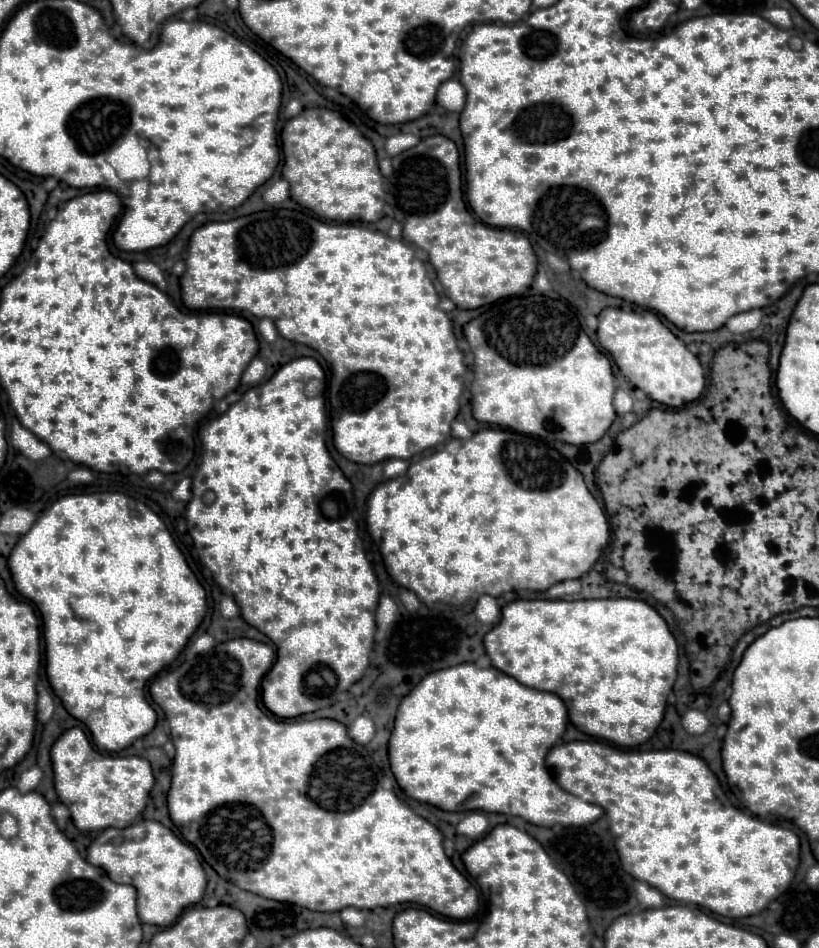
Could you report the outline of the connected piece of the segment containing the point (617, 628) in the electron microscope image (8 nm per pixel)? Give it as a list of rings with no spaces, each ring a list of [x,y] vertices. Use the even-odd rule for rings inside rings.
[[[588,599],[588,601],[524,601],[502,607],[500,623],[484,635],[484,649],[496,669],[510,673],[530,689],[558,693],[566,701],[570,721],[586,735],[618,747],[646,743],[662,721],[666,697],[678,669],[678,645],[666,621],[654,607],[638,599]]]

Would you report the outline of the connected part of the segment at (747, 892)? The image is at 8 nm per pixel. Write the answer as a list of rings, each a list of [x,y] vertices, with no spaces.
[[[572,741],[572,743],[552,747],[548,757],[546,757],[546,765],[550,765],[558,785],[564,791],[568,791],[568,793],[572,793],[572,795],[576,795],[576,797],[580,797],[588,803],[594,803],[594,805],[598,805],[606,811],[606,819],[608,819],[608,825],[610,825],[610,833],[614,837],[614,847],[618,849],[618,857],[622,861],[622,869],[626,869],[626,873],[630,873],[634,879],[652,885],[654,889],[658,889],[668,899],[692,903],[692,905],[708,909],[716,915],[738,919],[738,917],[748,917],[748,915],[760,913],[772,899],[776,899],[780,893],[784,893],[788,889],[790,881],[794,879],[794,873],[796,873],[798,861],[800,861],[800,839],[798,839],[798,835],[790,829],[766,823],[762,819],[756,819],[756,817],[732,807],[728,803],[724,791],[720,789],[714,773],[696,755],[690,755],[686,751],[674,751],[674,749],[672,751],[624,751],[624,749],[600,743],[600,741]]]

